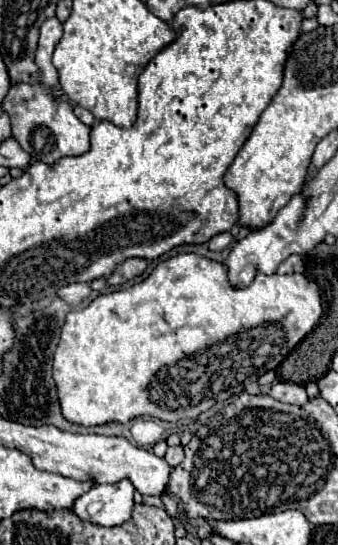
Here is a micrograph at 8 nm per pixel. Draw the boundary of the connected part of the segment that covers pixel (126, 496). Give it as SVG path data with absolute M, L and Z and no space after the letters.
M121 481L121 485L93 485L89 493L73 503L73 511L83 521L101 527L115 527L131 519L133 493L135 489L129 481Z

